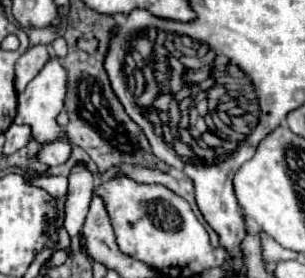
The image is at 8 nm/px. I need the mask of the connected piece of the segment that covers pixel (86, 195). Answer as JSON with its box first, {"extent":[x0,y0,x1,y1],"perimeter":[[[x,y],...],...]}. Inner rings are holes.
{"extent":[63,163,95,253],"perimeter":[[[75,163],[69,173],[69,193],[63,219],[63,227],[71,237],[71,253],[79,253],[79,231],[85,223],[93,189],[95,175],[85,167],[85,163]]]}

